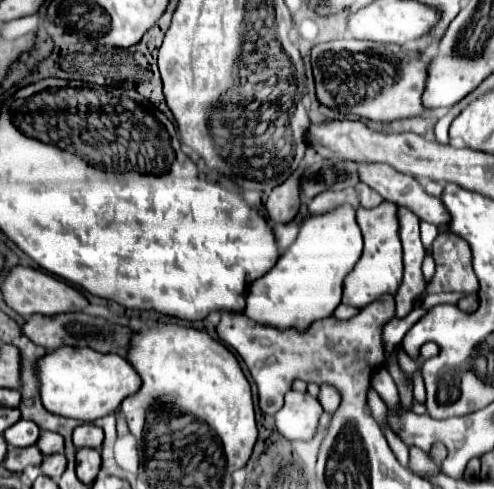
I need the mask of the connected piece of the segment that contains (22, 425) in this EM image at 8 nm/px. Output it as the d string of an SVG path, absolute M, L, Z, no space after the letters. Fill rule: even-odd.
M19 419L13 427L9 427L3 435L7 439L9 445L13 447L29 447L39 439L39 427L33 421L27 419Z

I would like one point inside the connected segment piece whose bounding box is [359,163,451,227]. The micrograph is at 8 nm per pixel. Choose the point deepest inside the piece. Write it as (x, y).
(393, 186)

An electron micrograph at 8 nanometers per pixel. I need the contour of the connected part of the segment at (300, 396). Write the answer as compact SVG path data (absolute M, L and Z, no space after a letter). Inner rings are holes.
M289 391L285 405L277 411L277 429L289 441L311 441L317 433L319 419L323 415L321 403L309 393Z

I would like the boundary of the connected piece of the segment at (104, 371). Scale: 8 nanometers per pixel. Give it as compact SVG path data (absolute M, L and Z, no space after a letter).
M59 347L49 351L37 365L41 379L41 399L47 411L93 423L105 415L113 415L121 401L141 387L141 377L133 365L115 353L97 353L89 347Z

